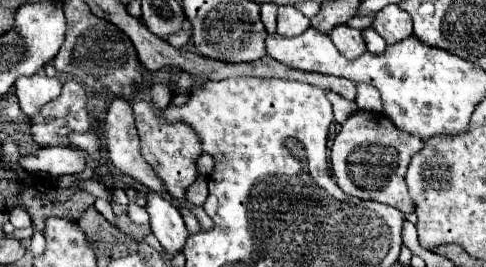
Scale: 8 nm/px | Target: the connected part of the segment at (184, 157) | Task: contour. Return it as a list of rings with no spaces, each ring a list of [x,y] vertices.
[[[139,101],[133,105],[133,113],[135,113],[135,121],[137,121],[137,129],[139,129],[139,139],[141,139],[141,155],[145,157],[145,161],[153,167],[153,171],[157,173],[157,177],[163,181],[165,191],[177,201],[183,203],[199,221],[201,231],[209,231],[213,229],[213,221],[211,217],[205,213],[203,207],[191,205],[185,199],[185,191],[187,187],[197,179],[197,157],[201,155],[201,141],[197,139],[197,135],[193,133],[193,129],[185,123],[167,123],[165,119],[161,119],[153,105],[147,101]]]

